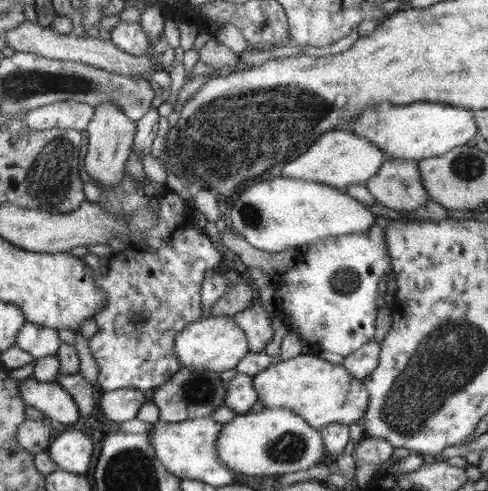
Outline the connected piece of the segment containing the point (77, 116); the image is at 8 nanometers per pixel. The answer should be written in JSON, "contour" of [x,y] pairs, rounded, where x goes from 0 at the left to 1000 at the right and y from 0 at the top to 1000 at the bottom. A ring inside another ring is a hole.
{"contour":[[[123,206],[111,212],[70,220],[53,230],[53,257],[70,263],[111,259],[176,265],[193,236],[193,218],[156,206]]]}

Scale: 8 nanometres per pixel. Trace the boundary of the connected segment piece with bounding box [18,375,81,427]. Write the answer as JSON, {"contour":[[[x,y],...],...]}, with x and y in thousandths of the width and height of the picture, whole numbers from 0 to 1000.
{"contour":[[[61,764],[41,774],[37,804],[53,817],[53,827],[82,835],[102,857],[141,870],[164,855],[160,825],[119,776],[78,778]]]}

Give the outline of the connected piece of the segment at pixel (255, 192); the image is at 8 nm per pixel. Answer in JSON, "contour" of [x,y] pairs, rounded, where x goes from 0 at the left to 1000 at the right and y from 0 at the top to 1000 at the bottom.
{"contour":[[[594,360],[508,379],[488,395],[473,426],[480,473],[529,509],[574,515],[676,481],[742,477],[770,456],[770,444],[754,418],[713,397],[701,383]]]}

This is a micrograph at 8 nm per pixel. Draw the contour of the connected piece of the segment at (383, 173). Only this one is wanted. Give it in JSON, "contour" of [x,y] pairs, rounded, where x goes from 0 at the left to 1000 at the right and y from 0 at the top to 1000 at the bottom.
{"contour":[[[791,324],[779,338],[775,354],[762,358],[748,379],[766,401],[770,411],[805,424],[807,428],[852,428],[881,411],[881,397],[865,373],[865,356],[857,348],[857,328],[828,324]]]}

